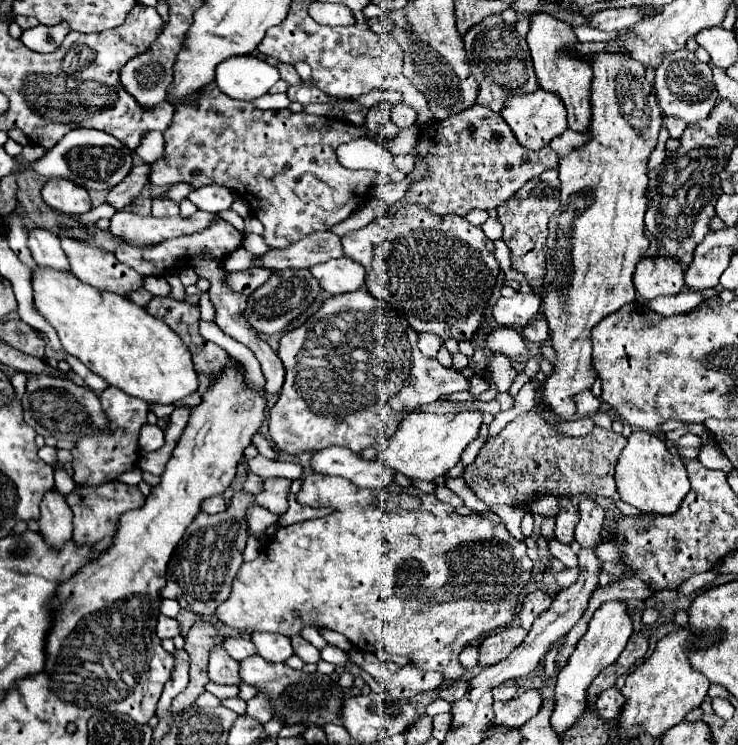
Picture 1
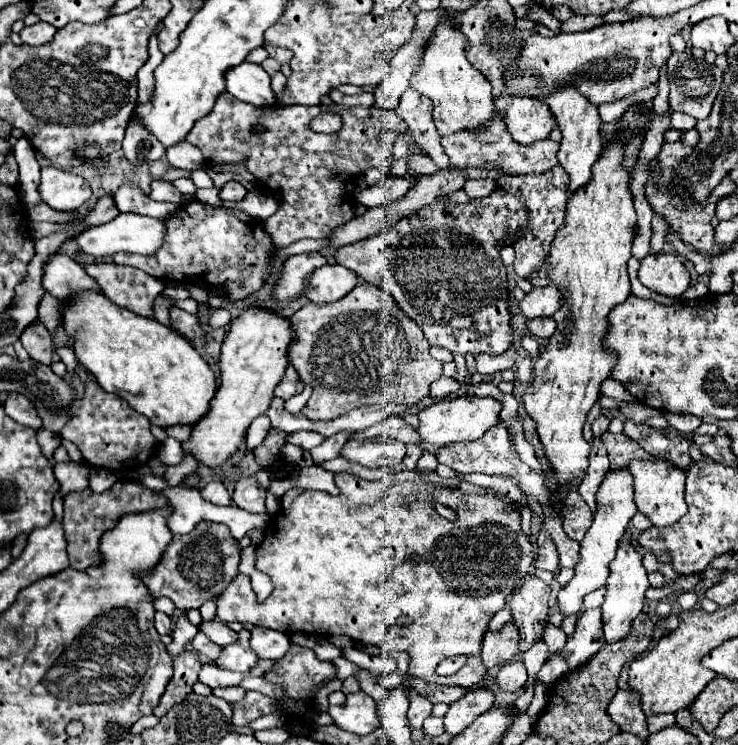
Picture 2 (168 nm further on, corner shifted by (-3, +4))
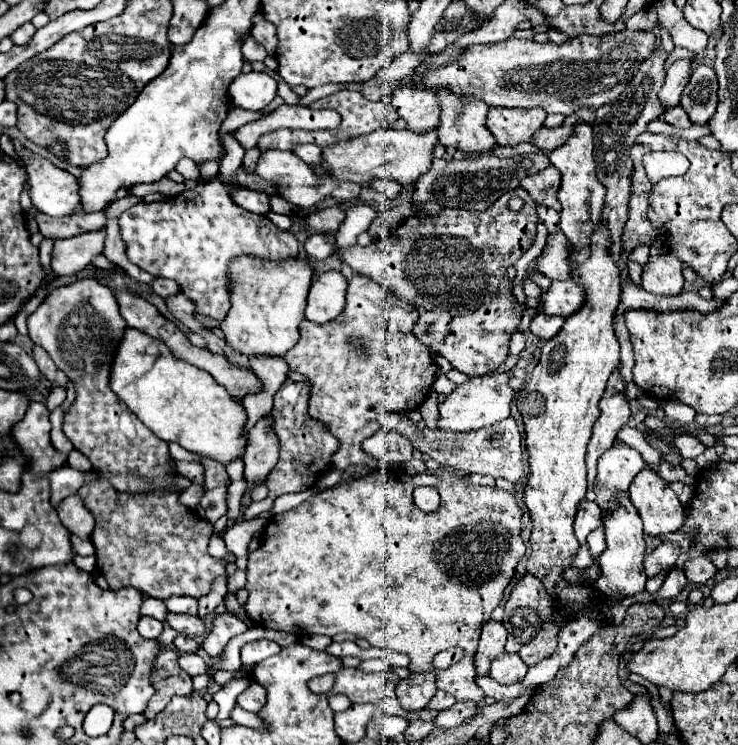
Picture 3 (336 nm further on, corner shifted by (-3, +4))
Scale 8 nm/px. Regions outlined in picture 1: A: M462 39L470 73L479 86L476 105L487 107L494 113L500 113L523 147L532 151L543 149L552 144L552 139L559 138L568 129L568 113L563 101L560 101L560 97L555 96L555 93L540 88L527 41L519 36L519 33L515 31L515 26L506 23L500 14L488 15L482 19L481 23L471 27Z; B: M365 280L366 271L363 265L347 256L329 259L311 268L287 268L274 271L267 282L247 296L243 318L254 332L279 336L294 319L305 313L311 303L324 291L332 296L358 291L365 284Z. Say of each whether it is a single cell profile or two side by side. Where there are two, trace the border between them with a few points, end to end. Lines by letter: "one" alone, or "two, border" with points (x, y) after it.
A: two, border (539, 88), (526, 94), (512, 96), (504, 104), (500, 112)
B: two, border (309, 268), (310, 273), (324, 290)

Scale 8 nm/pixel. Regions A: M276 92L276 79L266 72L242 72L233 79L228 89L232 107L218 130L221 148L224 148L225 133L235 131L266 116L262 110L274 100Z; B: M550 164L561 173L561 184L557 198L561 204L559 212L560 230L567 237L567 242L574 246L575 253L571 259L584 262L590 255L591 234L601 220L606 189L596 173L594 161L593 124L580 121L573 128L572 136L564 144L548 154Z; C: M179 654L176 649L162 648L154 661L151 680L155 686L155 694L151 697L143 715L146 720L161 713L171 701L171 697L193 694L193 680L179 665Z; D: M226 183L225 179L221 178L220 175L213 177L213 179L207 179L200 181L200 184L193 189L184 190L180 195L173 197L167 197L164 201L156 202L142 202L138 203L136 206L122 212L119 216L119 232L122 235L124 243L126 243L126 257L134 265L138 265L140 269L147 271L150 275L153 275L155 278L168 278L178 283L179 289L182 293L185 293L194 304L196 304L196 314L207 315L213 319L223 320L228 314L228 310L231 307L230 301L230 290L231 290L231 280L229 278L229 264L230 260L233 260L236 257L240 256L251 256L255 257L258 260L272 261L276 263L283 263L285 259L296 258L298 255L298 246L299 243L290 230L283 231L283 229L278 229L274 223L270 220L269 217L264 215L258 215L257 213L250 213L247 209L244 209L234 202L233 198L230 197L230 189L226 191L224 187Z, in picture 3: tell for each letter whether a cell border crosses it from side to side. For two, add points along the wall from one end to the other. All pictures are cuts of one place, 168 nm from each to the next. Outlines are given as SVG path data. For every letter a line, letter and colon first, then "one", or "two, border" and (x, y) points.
A: two, border (232, 106), (239, 106), (249, 110), (261, 110)
B: one
C: one
D: one

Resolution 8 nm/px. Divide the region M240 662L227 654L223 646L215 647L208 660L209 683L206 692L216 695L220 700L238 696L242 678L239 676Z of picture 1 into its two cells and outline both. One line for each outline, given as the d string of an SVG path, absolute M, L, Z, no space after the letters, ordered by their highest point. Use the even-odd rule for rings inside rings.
M223 646L215 647L208 660L208 676L212 683L216 685L235 685L242 684L239 676L240 662L227 654Z
M209 680L209 683L206 685L206 692L216 695L220 700L224 699L233 699L238 696L239 686L235 685L216 685Z

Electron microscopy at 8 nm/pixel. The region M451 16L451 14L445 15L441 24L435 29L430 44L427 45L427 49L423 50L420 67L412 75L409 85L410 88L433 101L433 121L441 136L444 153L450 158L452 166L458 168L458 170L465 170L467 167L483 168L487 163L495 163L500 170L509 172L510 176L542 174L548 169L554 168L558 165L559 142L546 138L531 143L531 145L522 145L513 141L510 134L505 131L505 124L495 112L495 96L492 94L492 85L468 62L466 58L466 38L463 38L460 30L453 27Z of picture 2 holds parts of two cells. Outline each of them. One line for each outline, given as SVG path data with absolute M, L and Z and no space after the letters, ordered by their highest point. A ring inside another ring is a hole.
M445 15L435 29L430 44L423 50L420 67L409 81L410 88L433 101L433 121L441 137L461 132L483 133L496 110L492 85L468 62L466 38L453 27L451 16Z
M497 112L483 133L461 132L441 137L441 145L450 158L451 164L458 170L465 170L467 167L485 167L487 163L495 163L500 170L509 172L510 176L525 176L525 174L542 174L548 169L558 165L557 153L559 142L546 138L541 141L531 143L531 145L522 145L512 140L512 137L506 131L506 126Z

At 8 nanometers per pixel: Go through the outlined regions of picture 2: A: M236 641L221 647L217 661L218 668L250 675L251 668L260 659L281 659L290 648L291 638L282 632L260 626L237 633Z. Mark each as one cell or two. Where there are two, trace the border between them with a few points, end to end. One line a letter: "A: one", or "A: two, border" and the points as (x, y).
A: two, border (251, 630), (248, 642), (249, 647), (259, 659)

